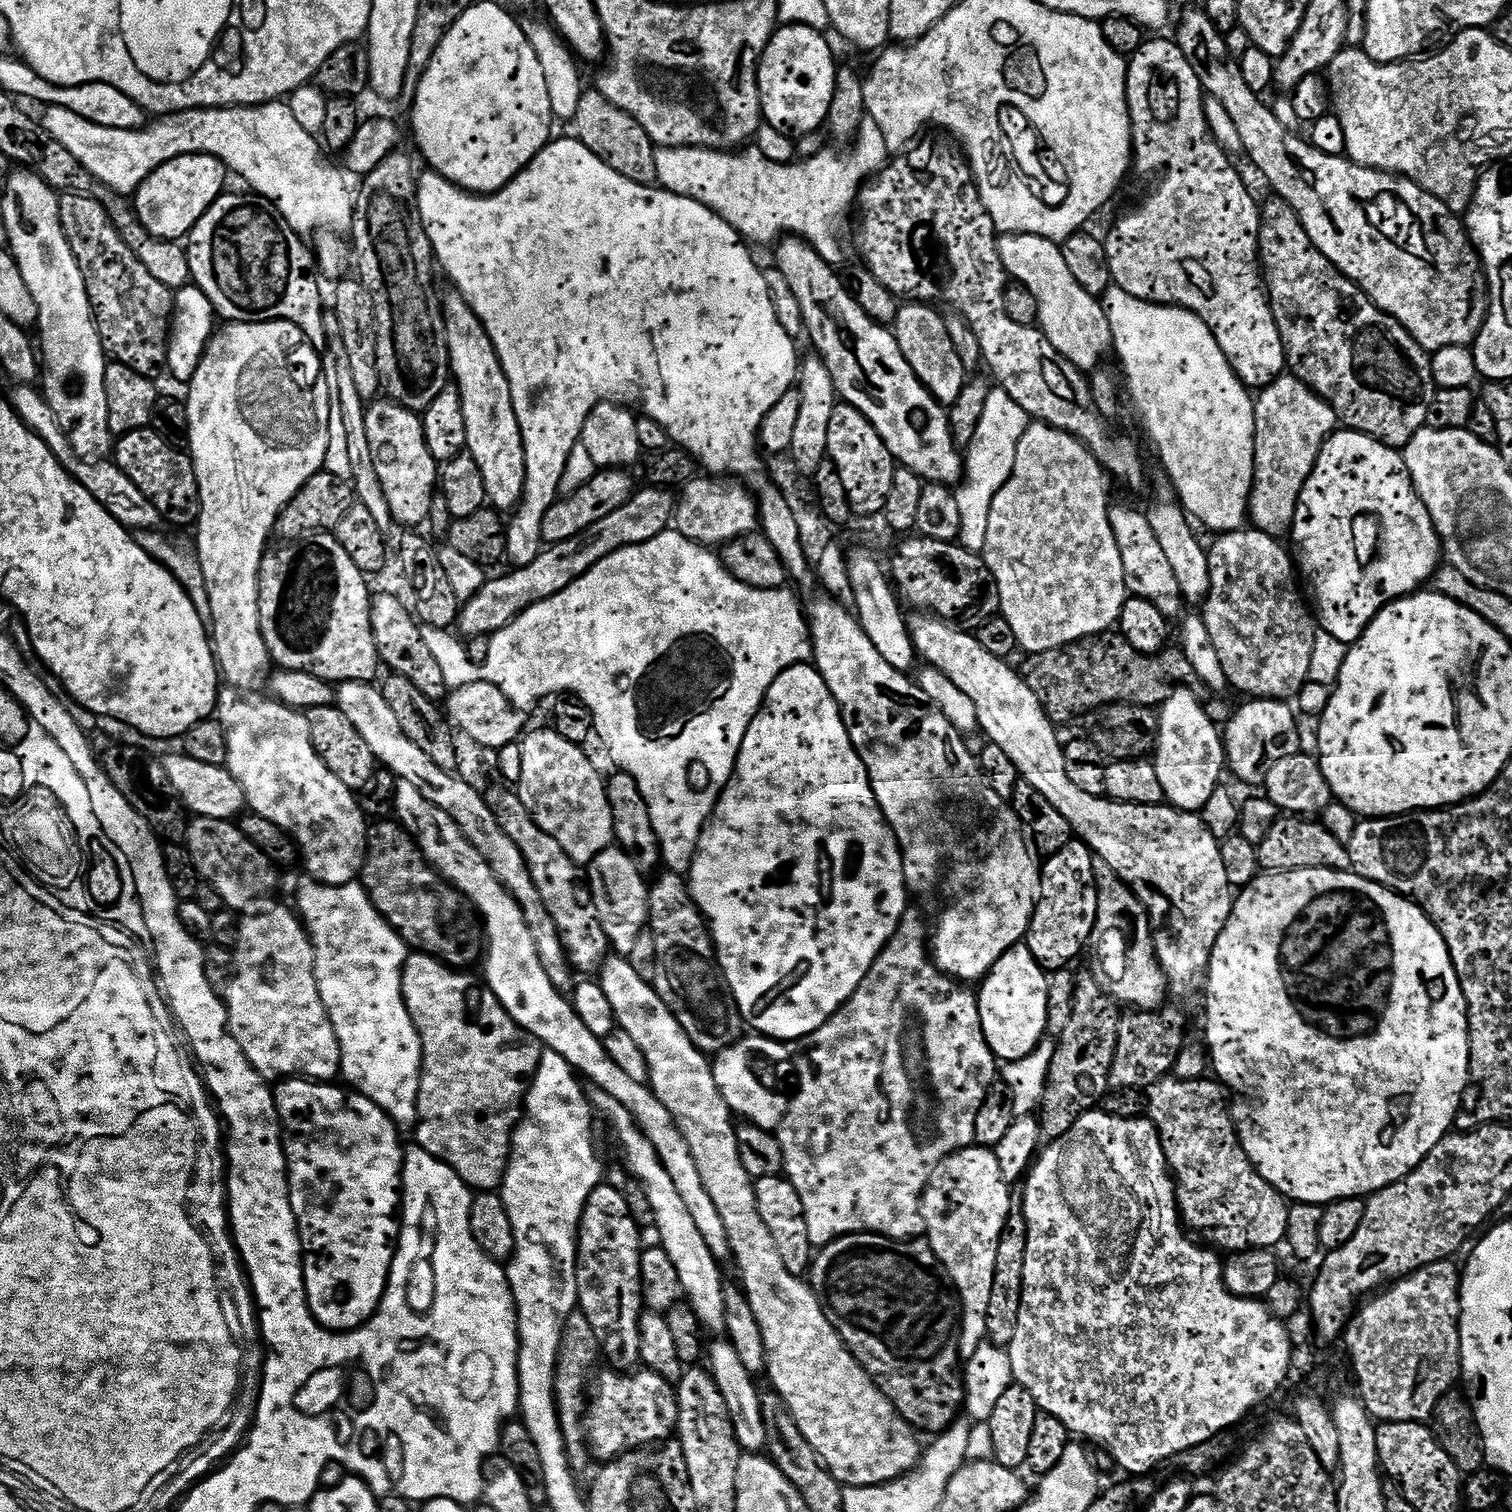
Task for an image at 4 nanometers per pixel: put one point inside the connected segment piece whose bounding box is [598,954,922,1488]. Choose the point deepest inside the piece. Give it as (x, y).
(861, 1439)

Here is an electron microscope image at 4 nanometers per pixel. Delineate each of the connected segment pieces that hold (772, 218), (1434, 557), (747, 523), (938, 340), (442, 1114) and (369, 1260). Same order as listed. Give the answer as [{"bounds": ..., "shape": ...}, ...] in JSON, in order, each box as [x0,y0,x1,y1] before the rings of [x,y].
[{"bounds":[656,118,890,266],"shape":[[[871,118],[861,121],[850,147],[852,149],[849,152],[835,152],[831,146],[825,146],[818,154],[807,157],[803,162],[790,164],[770,162],[770,158],[766,158],[766,154],[762,154],[762,150],[755,146],[745,147],[739,154],[732,150],[715,148],[657,147],[656,179],[659,187],[667,192],[689,196],[714,210],[728,225],[732,225],[745,241],[753,245],[770,246],[784,235],[796,235],[807,241],[828,264],[840,266],[846,256],[845,250],[840,247],[845,216],[851,208],[853,211],[865,181],[877,175],[890,159],[882,130],[878,130],[878,122]]]},{"bounds":[1290,430,1442,646],"shape":[[[1337,430],[1324,441],[1322,450],[1318,454],[1318,462],[1314,462],[1314,470],[1310,474],[1310,478],[1306,478],[1306,486],[1298,498],[1298,510],[1294,514],[1290,539],[1292,539],[1293,545],[1291,544],[1291,547],[1294,549],[1294,560],[1298,565],[1299,575],[1302,577],[1303,583],[1305,585],[1308,583],[1312,587],[1313,594],[1316,595],[1316,604],[1314,600],[1314,616],[1318,621],[1319,627],[1326,634],[1334,634],[1334,638],[1338,638],[1338,642],[1349,646],[1355,644],[1360,639],[1364,629],[1368,627],[1368,623],[1386,605],[1391,604],[1394,600],[1401,600],[1403,596],[1410,596],[1413,592],[1423,589],[1427,585],[1424,583],[1427,580],[1429,583],[1435,577],[1437,569],[1442,564],[1440,534],[1437,532],[1434,522],[1430,518],[1430,510],[1426,510],[1422,498],[1416,493],[1416,488],[1412,484],[1410,474],[1406,470],[1406,462],[1403,455],[1397,449],[1391,448],[1389,444],[1384,444],[1381,440],[1374,439],[1373,436],[1367,436],[1361,432],[1353,432],[1351,430]]]},{"bounds":[674,478,757,546],"shape":[[[693,478],[679,489],[674,517],[675,531],[680,532],[695,544],[705,546],[716,546],[712,544],[723,546],[729,544],[731,540],[749,536],[752,532],[757,531],[756,497],[743,483],[725,482],[720,478],[700,479]]]},{"bounds":[894,302,966,406],"shape":[[[904,302],[899,305],[897,310],[894,331],[896,341],[914,374],[926,386],[926,390],[933,396],[938,403],[945,406],[954,403],[958,394],[962,394],[966,383],[966,373],[962,366],[962,361],[958,359],[958,350],[954,350],[954,342],[950,342],[950,330],[946,330],[946,322],[941,313],[936,313],[931,303],[928,302]]]},{"bounds":[402,954,546,1193],"shape":[[[427,954],[409,955],[404,962],[402,994],[422,1042],[415,1143],[450,1165],[458,1178],[477,1193],[495,1192],[503,1185],[508,1157],[512,1155],[512,1136],[522,1119],[524,1097],[546,1049],[538,1038],[510,1018],[487,986],[466,973]]]},{"bounds":[274,1078,405,1332],"shape":[[[288,1078],[275,1085],[274,1095],[284,1138],[284,1158],[288,1163],[290,1206],[294,1210],[294,1218],[300,1231],[300,1250],[304,1258],[304,1281],[306,1282],[308,1305],[316,1321],[328,1331],[353,1332],[356,1328],[361,1328],[363,1324],[368,1323],[368,1319],[376,1313],[380,1299],[384,1297],[384,1291],[388,1285],[392,1259],[400,1238],[405,1145],[400,1144],[401,1133],[398,1131],[396,1123],[377,1104],[370,1102],[370,1098],[360,1095],[355,1090],[349,1090],[347,1087],[344,1087],[344,1089],[335,1088],[336,1086],[332,1082],[317,1082],[307,1078]]]}]

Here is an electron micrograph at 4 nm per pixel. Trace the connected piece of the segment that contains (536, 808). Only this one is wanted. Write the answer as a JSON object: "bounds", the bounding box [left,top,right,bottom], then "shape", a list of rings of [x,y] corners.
{"bounds":[520,726,616,866],"shape":[[[545,726],[541,732],[530,732],[520,744],[520,798],[534,822],[550,834],[558,846],[562,846],[565,854],[576,864],[587,866],[598,854],[613,847],[616,838],[605,777],[600,777],[599,770],[592,765],[591,758],[584,753],[585,749],[581,745],[566,742],[566,738],[562,738],[562,734],[551,727]]]}

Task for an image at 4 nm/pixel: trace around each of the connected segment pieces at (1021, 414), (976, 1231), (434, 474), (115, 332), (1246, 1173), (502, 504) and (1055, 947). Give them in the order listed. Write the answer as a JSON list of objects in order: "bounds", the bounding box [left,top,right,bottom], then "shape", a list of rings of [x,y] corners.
[{"bounds":[955,386,1030,553],"shape":[[[996,386],[986,398],[986,407],[982,409],[982,419],[978,422],[978,431],[968,443],[966,455],[962,460],[962,483],[955,489],[958,502],[958,514],[962,518],[960,527],[960,547],[971,552],[983,553],[986,546],[986,522],[990,522],[990,506],[994,494],[1006,486],[1014,470],[1014,458],[1018,458],[1018,442],[1026,434],[1030,418],[1006,390]]]},{"bounds":[920,1146,1013,1357],"shape":[[[973,1146],[955,1152],[936,1167],[925,1188],[920,1202],[920,1212],[924,1216],[924,1232],[928,1244],[940,1259],[940,1264],[958,1297],[958,1352],[961,1357],[972,1356],[985,1343],[988,1335],[988,1311],[990,1310],[990,1290],[994,1288],[994,1270],[998,1262],[998,1242],[1002,1230],[1013,1215],[1013,1189],[1002,1178],[995,1151],[990,1148]]]},{"bounds":[364,398,438,526],"shape":[[[387,398],[380,399],[372,402],[377,404],[369,403],[364,414],[366,439],[375,473],[395,523],[400,526],[423,525],[431,514],[431,500],[438,492],[438,462],[426,446],[423,419],[401,404]]]},{"bounds":[59,191,173,378],"shape":[[[71,191],[59,197],[62,230],[82,270],[92,316],[105,353],[115,363],[130,366],[149,378],[165,367],[172,329],[173,289],[162,286],[120,237],[99,200]]]},{"bounds":[1146,1078,1289,1254],"shape":[[[1165,1078],[1147,1089],[1146,1096],[1146,1116],[1160,1134],[1160,1143],[1164,1146],[1168,1167],[1176,1181],[1177,1207],[1185,1225],[1204,1232],[1213,1247],[1222,1248],[1228,1254],[1252,1249],[1272,1250],[1276,1248],[1275,1244],[1283,1245],[1286,1240],[1289,1201],[1278,1190],[1274,1190],[1274,1186],[1270,1186],[1266,1178],[1258,1175],[1255,1166],[1246,1158],[1240,1139],[1236,1137],[1225,1089],[1212,1078]]]},{"bounds":[442,294,526,510],"shape":[[[449,294],[443,297],[442,307],[450,376],[454,387],[460,391],[462,414],[466,418],[466,450],[482,472],[487,503],[496,510],[515,509],[524,494],[526,454],[506,374],[482,322],[473,314],[466,301],[460,296]]]},{"bounds":[1026,842,1096,974],"shape":[[[1073,842],[1067,844],[1058,854],[1047,857],[1039,869],[1040,882],[1036,894],[1036,909],[1028,927],[1026,943],[1030,954],[1049,973],[1055,974],[1064,968],[1080,951],[1085,951],[1089,943],[1092,927],[1095,924],[1096,885],[1094,880],[1094,853],[1087,844]]]}]

